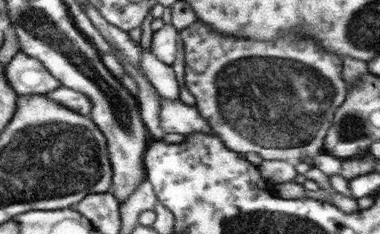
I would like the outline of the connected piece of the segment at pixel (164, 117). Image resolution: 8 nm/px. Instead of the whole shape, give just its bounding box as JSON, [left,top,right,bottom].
[158,100,215,136]

